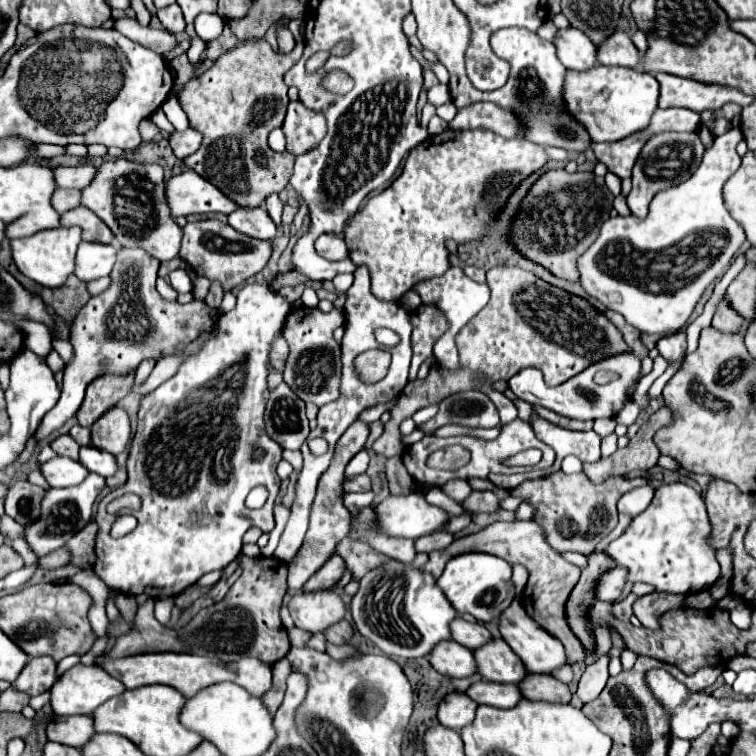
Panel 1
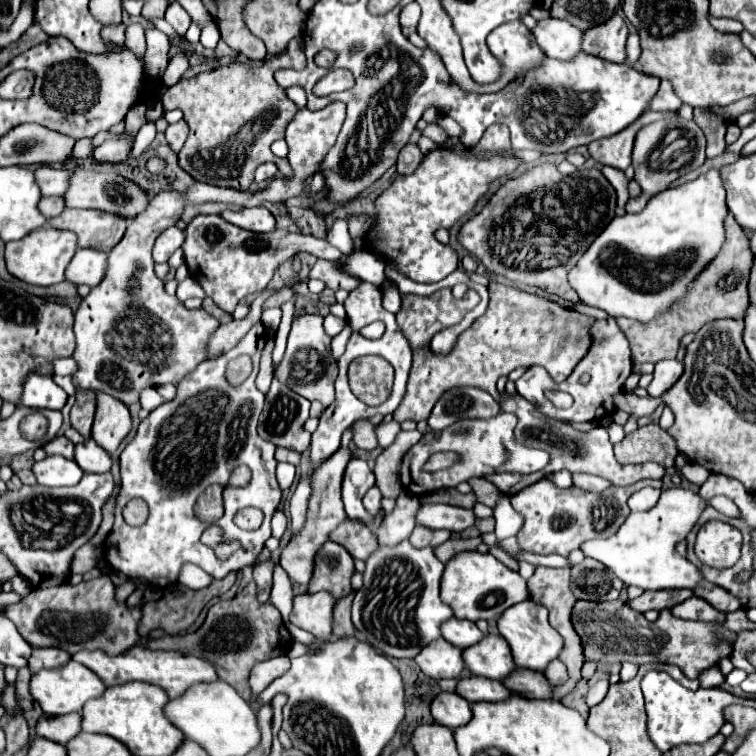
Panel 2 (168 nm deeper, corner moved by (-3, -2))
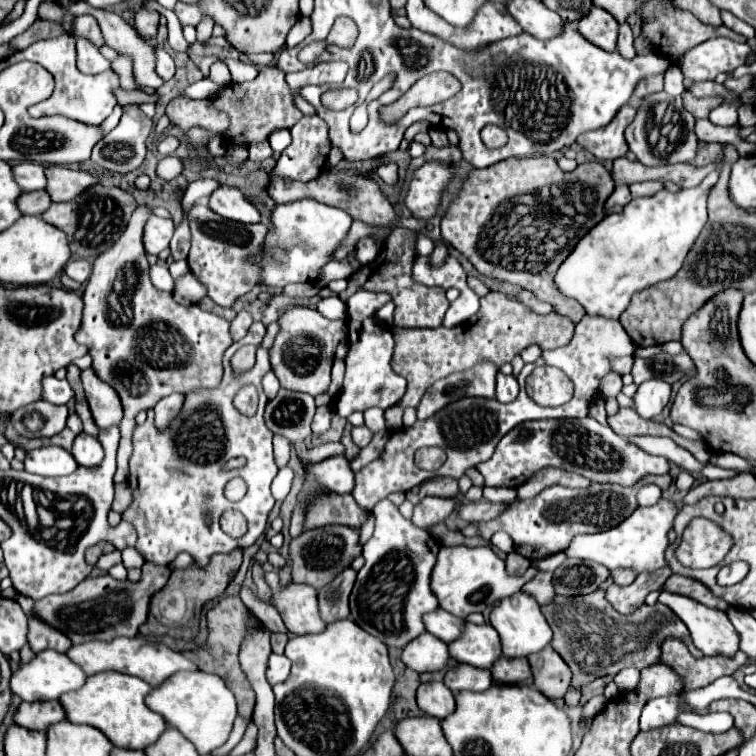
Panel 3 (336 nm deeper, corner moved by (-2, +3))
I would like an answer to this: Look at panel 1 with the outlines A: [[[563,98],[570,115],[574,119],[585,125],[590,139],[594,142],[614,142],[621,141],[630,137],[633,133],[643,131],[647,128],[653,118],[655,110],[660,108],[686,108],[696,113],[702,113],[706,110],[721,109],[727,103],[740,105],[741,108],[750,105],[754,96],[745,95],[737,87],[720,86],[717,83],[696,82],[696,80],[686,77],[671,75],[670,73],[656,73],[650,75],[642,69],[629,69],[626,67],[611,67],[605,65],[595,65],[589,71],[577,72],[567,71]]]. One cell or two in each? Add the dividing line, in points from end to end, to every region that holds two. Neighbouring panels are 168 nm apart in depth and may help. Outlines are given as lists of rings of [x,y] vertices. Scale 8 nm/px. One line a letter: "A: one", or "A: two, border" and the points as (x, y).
A: two, border (654, 75), (659, 85), (657, 103), (659, 108)

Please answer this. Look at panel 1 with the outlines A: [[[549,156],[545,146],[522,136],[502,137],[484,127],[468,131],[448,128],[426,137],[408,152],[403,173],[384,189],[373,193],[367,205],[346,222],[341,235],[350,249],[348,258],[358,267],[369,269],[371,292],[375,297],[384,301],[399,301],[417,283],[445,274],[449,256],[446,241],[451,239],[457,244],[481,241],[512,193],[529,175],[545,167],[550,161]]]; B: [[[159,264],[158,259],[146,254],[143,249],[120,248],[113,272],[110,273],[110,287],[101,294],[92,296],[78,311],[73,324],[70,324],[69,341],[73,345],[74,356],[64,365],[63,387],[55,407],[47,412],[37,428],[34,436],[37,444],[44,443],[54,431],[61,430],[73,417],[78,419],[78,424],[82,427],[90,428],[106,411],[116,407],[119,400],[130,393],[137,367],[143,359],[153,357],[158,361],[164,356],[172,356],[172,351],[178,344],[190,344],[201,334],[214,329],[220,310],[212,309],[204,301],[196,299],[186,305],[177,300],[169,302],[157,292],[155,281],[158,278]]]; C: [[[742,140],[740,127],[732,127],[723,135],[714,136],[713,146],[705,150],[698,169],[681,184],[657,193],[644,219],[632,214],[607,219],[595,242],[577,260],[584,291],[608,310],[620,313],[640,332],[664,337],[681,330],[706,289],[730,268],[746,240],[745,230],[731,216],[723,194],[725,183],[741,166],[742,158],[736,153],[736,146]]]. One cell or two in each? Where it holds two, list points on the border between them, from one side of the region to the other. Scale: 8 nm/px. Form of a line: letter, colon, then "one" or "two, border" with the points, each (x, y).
A: one
B: two, border (135, 370), (97, 376), (85, 388), (76, 416)
C: one

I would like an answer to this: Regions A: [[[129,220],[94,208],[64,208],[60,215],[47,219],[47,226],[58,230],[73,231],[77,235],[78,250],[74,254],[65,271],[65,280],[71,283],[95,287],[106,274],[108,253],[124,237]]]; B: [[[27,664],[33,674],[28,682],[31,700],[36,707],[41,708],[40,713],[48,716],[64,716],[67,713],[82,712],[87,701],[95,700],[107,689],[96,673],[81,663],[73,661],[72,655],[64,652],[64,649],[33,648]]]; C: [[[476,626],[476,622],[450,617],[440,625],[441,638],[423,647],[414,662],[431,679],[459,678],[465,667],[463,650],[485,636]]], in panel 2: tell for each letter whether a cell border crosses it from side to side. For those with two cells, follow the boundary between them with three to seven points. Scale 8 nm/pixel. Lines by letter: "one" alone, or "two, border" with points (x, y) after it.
A: two, border (79, 248), (94, 248), (102, 250), (107, 254)
B: two, border (71, 660), (58, 667), (42, 668), (33, 674)
C: two, border (441, 638), (452, 643), (463, 649)

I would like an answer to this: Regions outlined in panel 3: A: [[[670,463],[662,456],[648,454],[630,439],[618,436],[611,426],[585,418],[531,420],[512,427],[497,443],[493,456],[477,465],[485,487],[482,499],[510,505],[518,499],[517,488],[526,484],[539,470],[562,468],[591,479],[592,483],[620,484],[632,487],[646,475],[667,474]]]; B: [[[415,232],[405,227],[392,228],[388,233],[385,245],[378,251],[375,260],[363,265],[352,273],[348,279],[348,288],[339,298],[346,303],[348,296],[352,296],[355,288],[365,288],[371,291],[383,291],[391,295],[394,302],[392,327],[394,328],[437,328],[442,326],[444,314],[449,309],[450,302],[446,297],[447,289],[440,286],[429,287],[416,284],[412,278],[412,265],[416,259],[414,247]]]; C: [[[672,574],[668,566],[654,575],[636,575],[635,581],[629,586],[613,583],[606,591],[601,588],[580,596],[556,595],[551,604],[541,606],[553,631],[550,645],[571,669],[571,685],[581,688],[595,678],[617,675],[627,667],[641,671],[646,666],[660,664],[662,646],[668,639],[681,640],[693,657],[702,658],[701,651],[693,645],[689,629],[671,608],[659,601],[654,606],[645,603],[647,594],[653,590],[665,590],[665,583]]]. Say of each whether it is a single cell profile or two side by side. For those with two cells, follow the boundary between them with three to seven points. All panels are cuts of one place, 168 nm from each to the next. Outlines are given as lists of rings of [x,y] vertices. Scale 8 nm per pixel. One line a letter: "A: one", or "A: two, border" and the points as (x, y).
A: two, border (485, 487), (505, 486), (516, 489)
B: one
C: two, border (606, 591), (606, 599), (621, 612), (629, 613), (643, 603), (645, 604)

